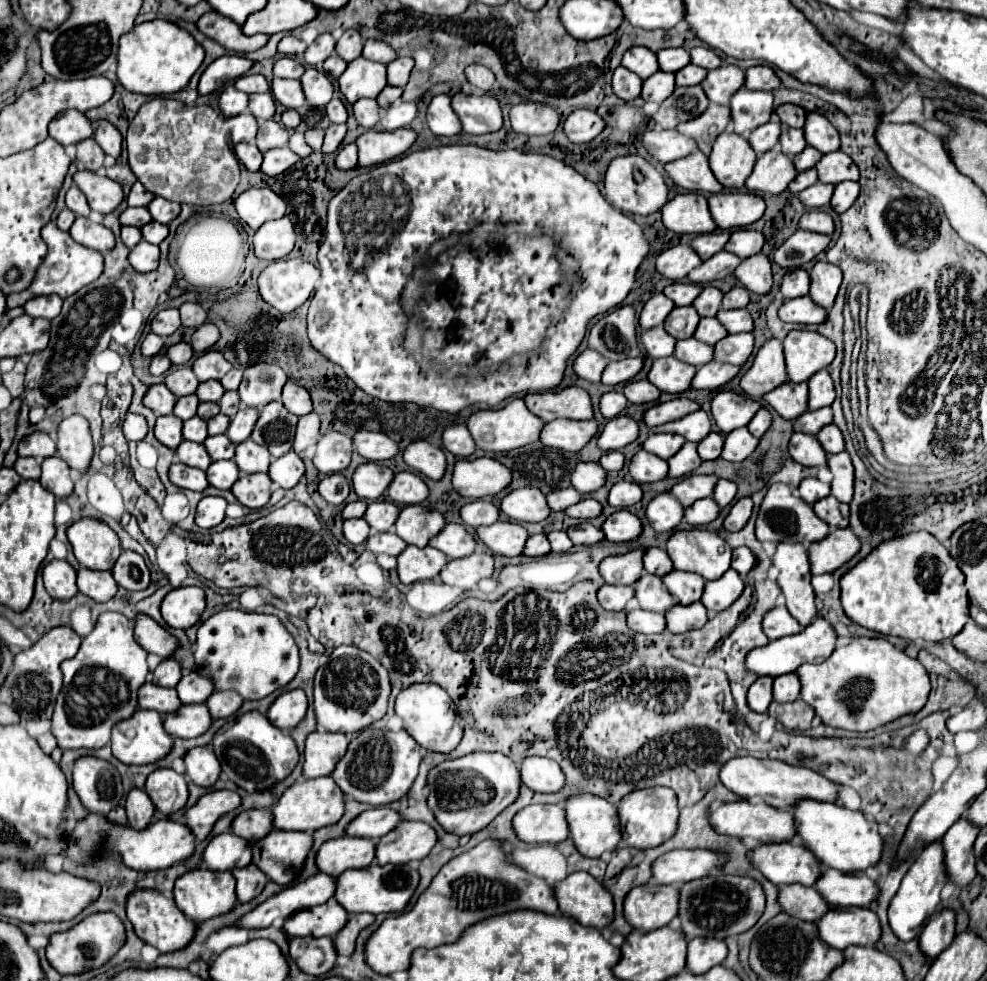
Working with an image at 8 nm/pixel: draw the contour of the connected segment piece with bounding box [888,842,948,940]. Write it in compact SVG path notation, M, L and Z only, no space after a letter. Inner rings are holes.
M934 842L934 846L926 846L926 850L922 850L918 854L916 862L908 870L908 874L904 876L900 890L896 892L896 896L890 902L888 920L890 920L894 934L900 940L912 940L920 934L920 928L936 912L936 908L940 904L940 890L946 882L948 882L946 870L942 870L942 842Z

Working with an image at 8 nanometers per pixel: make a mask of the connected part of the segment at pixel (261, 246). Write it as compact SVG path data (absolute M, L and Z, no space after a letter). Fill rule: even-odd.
M284 216L280 220L270 220L260 226L254 234L254 252L262 260L280 260L288 256L294 248L296 234L292 222Z

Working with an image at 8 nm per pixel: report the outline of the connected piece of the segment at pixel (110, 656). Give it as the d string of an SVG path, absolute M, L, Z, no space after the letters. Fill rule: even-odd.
M104 612L98 616L98 622L94 630L82 640L82 646L78 654L70 660L64 660L60 664L60 670L64 674L62 690L56 698L54 714L52 714L52 734L58 740L58 746L62 750L96 750L110 742L112 728L130 718L138 710L138 688L146 682L148 676L148 664L146 664L146 650L138 646L134 640L134 626L132 622L120 614L120 612Z

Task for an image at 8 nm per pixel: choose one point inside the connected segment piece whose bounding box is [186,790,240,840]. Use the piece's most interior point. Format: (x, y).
(211, 807)

